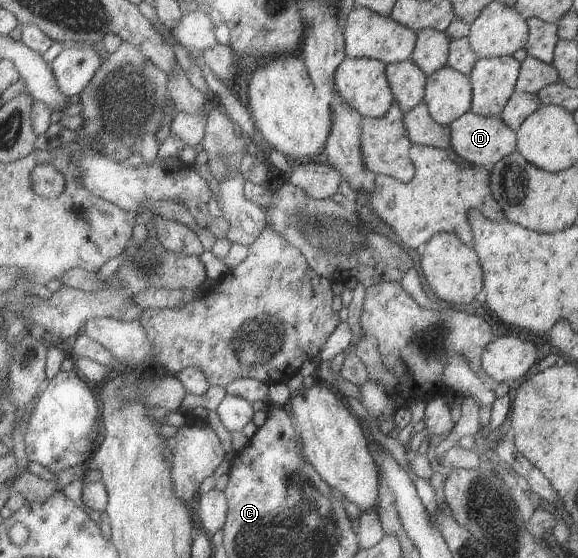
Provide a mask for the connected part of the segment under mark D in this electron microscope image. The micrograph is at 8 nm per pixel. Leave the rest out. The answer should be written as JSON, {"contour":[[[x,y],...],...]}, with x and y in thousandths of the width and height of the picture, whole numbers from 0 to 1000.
{"contour":[[[811,199],[796,206],[775,226],[779,228],[777,265],[813,294],[843,301],[893,271],[893,237],[881,231],[862,208],[830,208]]]}

